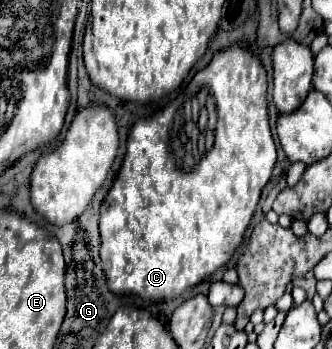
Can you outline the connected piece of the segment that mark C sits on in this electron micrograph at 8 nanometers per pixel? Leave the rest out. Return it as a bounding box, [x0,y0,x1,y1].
[100,46,278,302]

